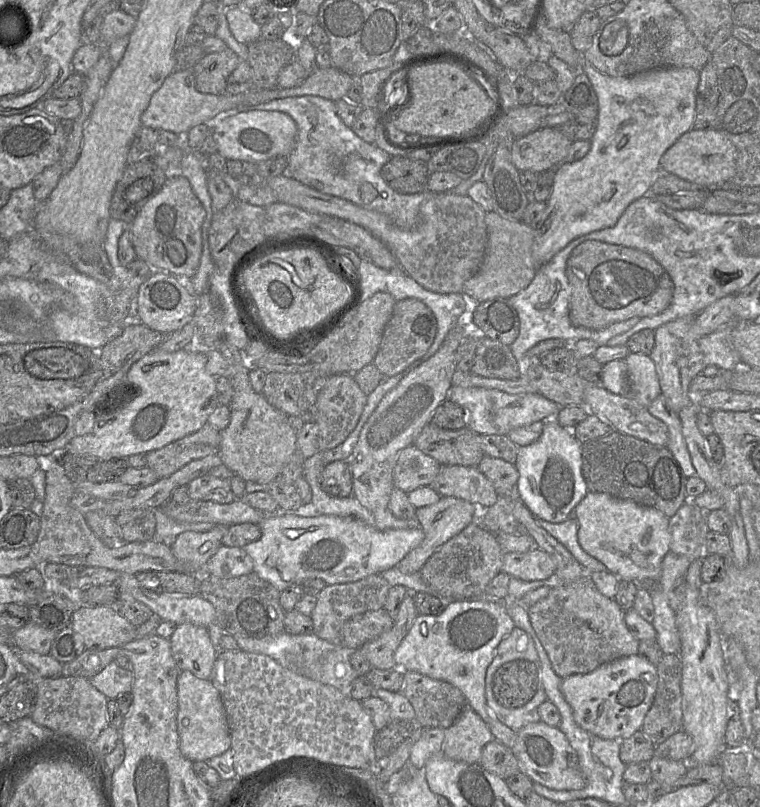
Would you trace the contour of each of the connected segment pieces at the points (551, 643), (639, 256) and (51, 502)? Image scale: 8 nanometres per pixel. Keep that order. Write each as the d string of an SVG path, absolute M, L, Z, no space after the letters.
M591 578L574 582L558 581L550 593L528 607L531 624L550 659L556 675L564 679L574 674L588 674L604 663L620 658L637 655L639 640L629 631L625 623L625 610L611 598L603 595Z
M587 240L571 252L566 275L571 288L569 319L576 327L602 330L611 324L634 317L643 318L660 314L671 304L674 284L666 270L648 253L621 245Z
M57 457L40 461L40 468L46 472L45 497L43 500L43 514L41 515L41 527L36 541L29 546L35 555L35 562L42 566L45 563L61 563L79 567L103 567L120 574L136 575L145 571L167 571L190 573L187 567L173 554L170 545L156 540L133 543L120 543L109 547L88 526L84 515L70 505L71 499L76 494L75 484L66 476L63 467L56 462Z

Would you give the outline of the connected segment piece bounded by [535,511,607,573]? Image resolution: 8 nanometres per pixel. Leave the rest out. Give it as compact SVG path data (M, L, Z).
M575 514L561 523L552 523L535 516L536 522L544 528L551 536L563 544L571 554L591 573L607 571L605 565L588 554L580 545L578 540L579 524Z

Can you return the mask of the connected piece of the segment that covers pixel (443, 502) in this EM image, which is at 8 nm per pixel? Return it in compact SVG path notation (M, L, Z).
M442 497L436 504L417 508L417 520L424 532L425 538L418 547L409 552L396 565L396 568L403 574L420 572L421 568L437 549L477 520L479 512L480 508L475 504L456 497Z

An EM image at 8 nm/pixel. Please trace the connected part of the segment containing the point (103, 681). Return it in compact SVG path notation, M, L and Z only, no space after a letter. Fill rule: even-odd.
M112 661L102 671L89 679L90 683L108 699L128 693L133 685L133 673Z

